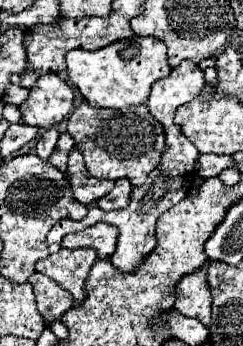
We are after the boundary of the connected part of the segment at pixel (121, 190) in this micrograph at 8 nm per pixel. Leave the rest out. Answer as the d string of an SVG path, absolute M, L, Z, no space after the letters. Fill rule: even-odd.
M118 179L116 185L114 185L114 189L112 189L110 193L106 193L106 197L98 199L96 205L98 205L100 209L104 209L104 211L124 209L124 207L128 205L128 201L130 201L130 191L132 191L130 181L128 181L128 179Z

